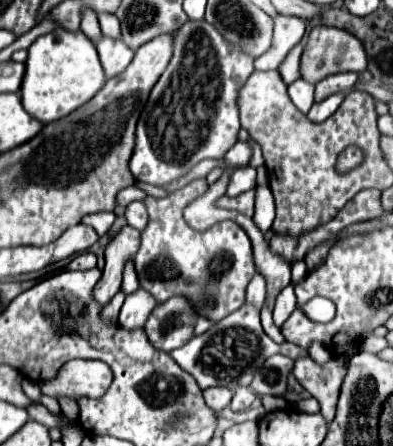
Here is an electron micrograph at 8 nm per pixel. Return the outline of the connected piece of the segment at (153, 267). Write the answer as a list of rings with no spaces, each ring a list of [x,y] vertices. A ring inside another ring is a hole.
[[[195,179],[163,199],[147,197],[143,201],[149,211],[149,225],[141,231],[141,247],[133,261],[141,287],[149,291],[157,303],[173,295],[185,295],[199,315],[221,321],[245,303],[245,285],[249,285],[255,267],[251,241],[237,223],[221,221],[207,231],[195,231],[185,223],[183,209],[205,191],[203,187],[209,187],[207,181]]]

